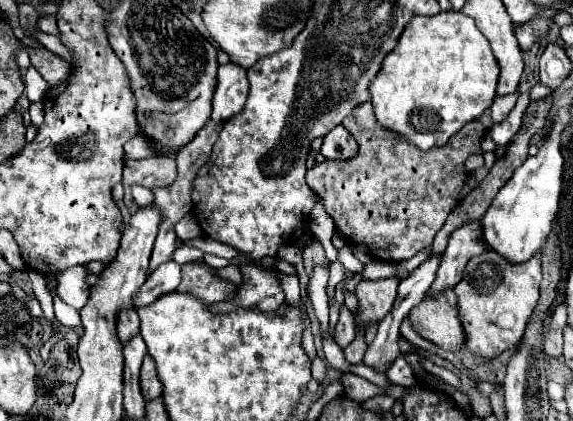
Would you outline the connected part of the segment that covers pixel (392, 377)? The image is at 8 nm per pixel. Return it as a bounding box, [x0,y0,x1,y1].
[385,355,415,387]

